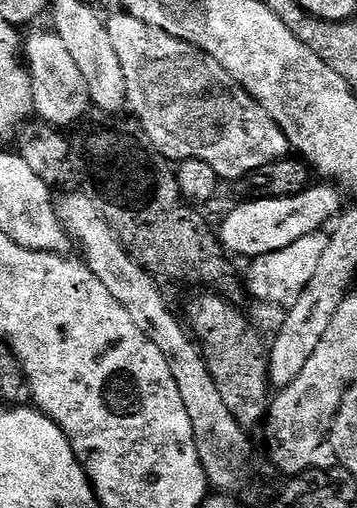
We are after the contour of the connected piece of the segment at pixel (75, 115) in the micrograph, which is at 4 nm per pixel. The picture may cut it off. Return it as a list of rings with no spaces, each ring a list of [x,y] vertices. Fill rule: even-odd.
[[[53,30],[34,31],[24,39],[24,62],[30,72],[34,90],[34,109],[41,122],[59,129],[67,129],[81,124],[91,110],[88,85],[76,66],[76,61],[68,54],[64,41]]]

